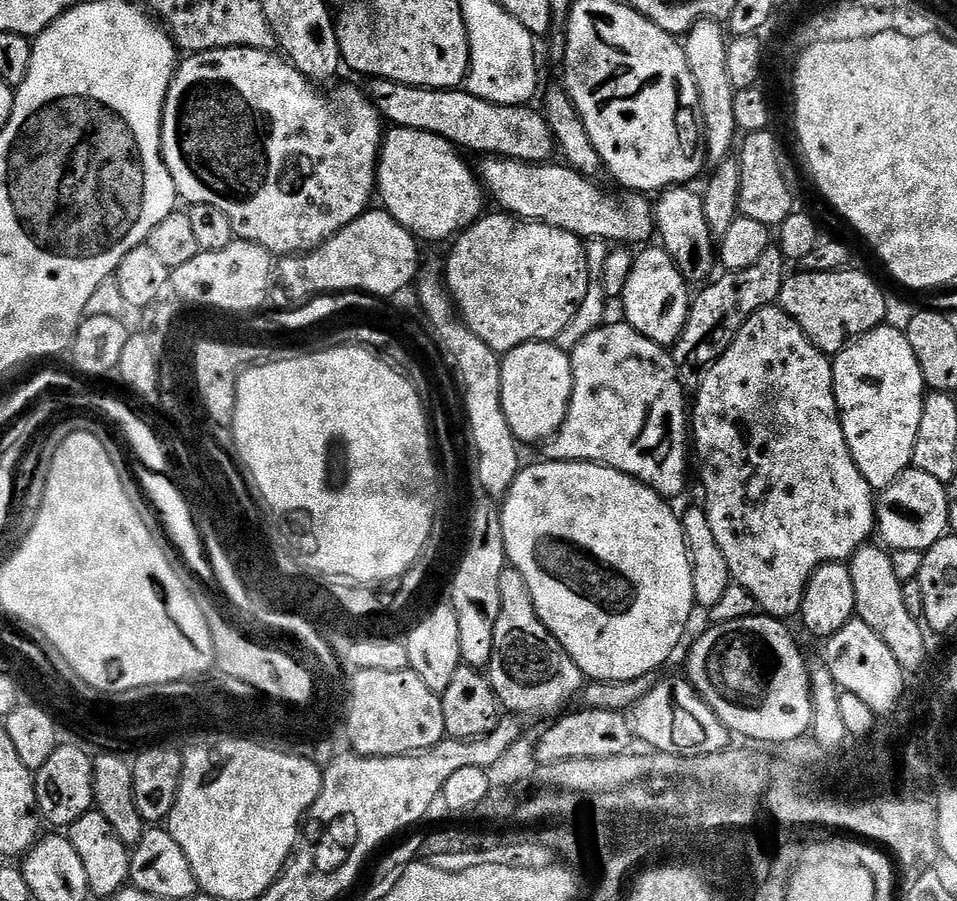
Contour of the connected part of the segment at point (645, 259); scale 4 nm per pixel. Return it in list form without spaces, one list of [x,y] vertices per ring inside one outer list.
[[[645,247],[641,251],[645,252],[641,256],[639,253],[632,261],[630,278],[626,282],[622,297],[623,319],[646,338],[653,340],[655,344],[672,346],[675,345],[686,326],[690,303],[689,285],[684,275],[676,268],[670,254],[664,251],[663,247],[652,247]]]

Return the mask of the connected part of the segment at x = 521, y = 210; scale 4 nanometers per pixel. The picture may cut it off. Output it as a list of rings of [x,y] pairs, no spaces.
[[[488,158],[483,162],[478,176],[487,195],[491,199],[493,196],[505,213],[519,219],[549,224],[585,241],[602,240],[616,246],[644,246],[651,236],[653,239],[657,235],[654,204],[647,195],[624,194],[619,200],[563,162],[527,164],[503,158]]]

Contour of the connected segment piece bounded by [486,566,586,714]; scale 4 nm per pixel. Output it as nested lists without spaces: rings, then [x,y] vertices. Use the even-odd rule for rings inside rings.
[[[506,566],[498,578],[500,613],[494,626],[494,650],[486,669],[496,698],[509,713],[556,712],[572,695],[585,687],[586,677],[566,650],[540,621],[526,586],[526,578],[516,568]]]

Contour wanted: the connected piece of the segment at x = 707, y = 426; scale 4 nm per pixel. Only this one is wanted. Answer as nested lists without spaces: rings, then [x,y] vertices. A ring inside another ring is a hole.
[[[769,306],[753,314],[742,326],[742,330],[738,330],[731,346],[713,364],[707,365],[703,375],[699,377],[698,387],[694,392],[696,404],[694,400],[690,408],[690,444],[694,449],[695,467],[696,464],[700,467],[700,484],[704,487],[702,507],[710,518],[710,530],[714,530],[714,539],[726,558],[726,566],[730,566],[733,581],[750,590],[756,600],[757,609],[777,618],[795,617],[802,606],[804,591],[813,574],[824,564],[847,561],[857,550],[869,543],[871,536],[868,535],[871,532],[873,535],[876,528],[874,489],[868,485],[866,478],[862,478],[850,454],[846,434],[842,430],[840,411],[832,385],[832,360],[808,341],[802,329],[780,307]]]

